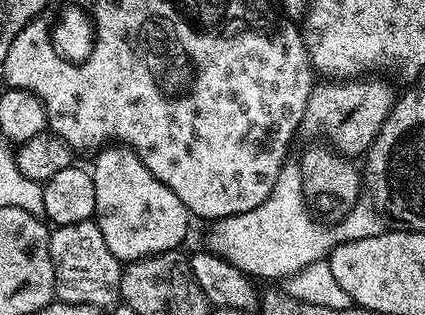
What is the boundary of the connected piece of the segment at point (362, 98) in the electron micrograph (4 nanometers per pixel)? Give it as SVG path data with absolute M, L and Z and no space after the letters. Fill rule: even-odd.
M330 79L315 84L308 95L308 107L304 107L302 129L323 133L329 148L347 159L361 158L376 139L384 119L394 108L396 93L382 79Z

